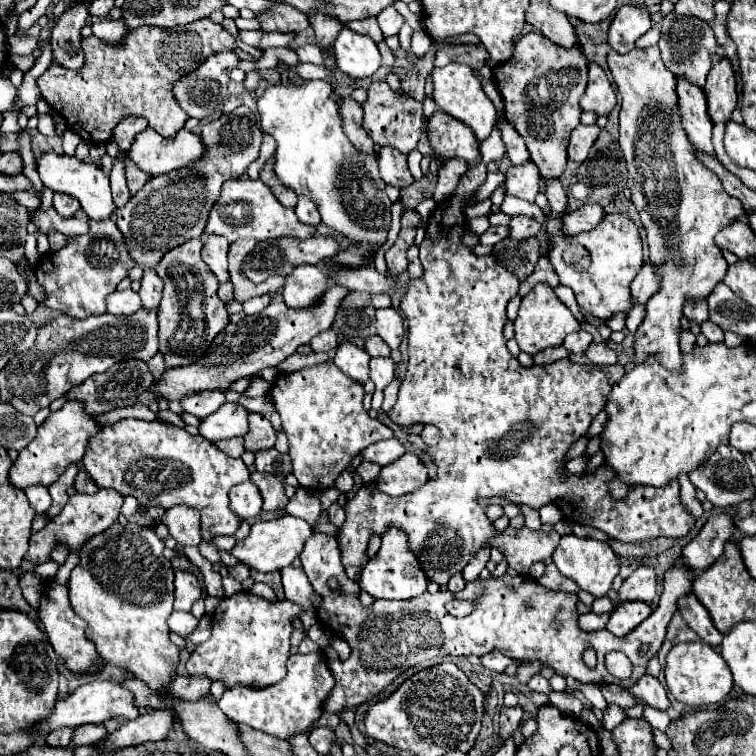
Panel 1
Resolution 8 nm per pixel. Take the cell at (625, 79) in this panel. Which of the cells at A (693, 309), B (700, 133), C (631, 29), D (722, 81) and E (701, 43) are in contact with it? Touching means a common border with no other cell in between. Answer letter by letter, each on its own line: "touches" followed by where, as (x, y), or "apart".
A: touches (691, 301)
B: touches (679, 115)
C: touches (620, 52)
D: apart
E: touches (663, 61)

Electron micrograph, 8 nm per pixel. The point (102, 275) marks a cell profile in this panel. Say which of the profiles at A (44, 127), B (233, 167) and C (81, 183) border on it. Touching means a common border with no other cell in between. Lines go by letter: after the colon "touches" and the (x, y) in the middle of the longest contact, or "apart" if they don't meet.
A: apart
B: touches (124, 241)
C: touches (102, 219)

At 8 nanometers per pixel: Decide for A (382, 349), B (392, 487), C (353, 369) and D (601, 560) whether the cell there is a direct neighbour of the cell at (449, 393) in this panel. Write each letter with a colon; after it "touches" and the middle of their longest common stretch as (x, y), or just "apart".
A: apart
B: touches (399, 495)
C: apart
D: touches (555, 548)

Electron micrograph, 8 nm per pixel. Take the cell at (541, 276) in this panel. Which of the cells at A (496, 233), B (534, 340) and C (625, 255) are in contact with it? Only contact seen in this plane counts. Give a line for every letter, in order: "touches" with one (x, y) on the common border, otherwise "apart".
A: apart
B: touches (536, 284)
C: touches (553, 267)

